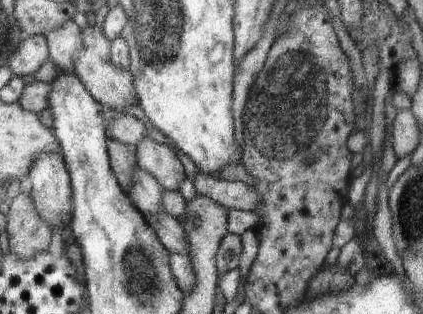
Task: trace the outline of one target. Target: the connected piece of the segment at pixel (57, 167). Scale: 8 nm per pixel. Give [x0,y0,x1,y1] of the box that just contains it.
[30,153,75,229]

